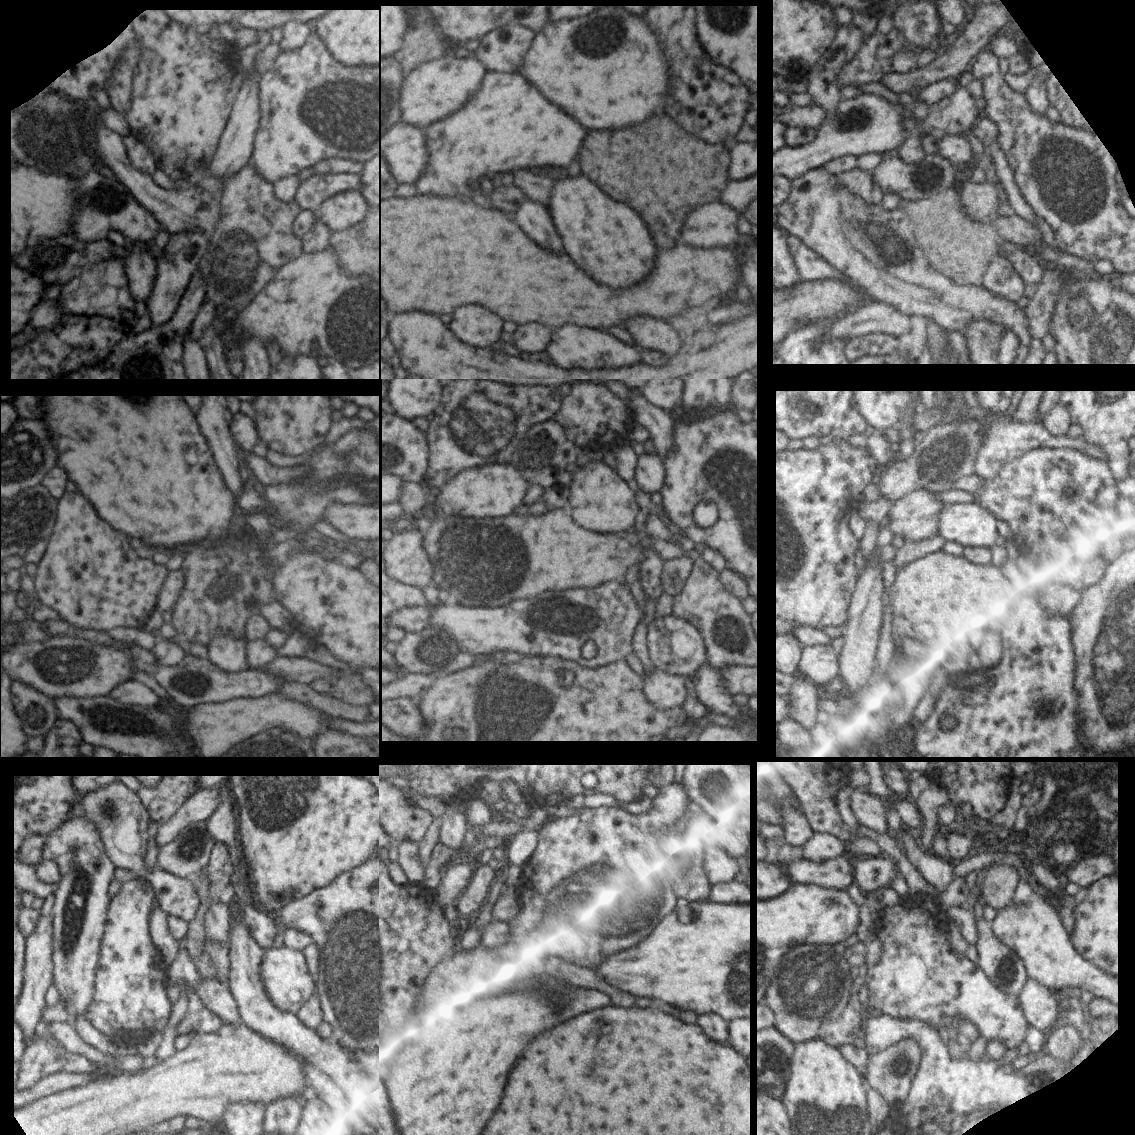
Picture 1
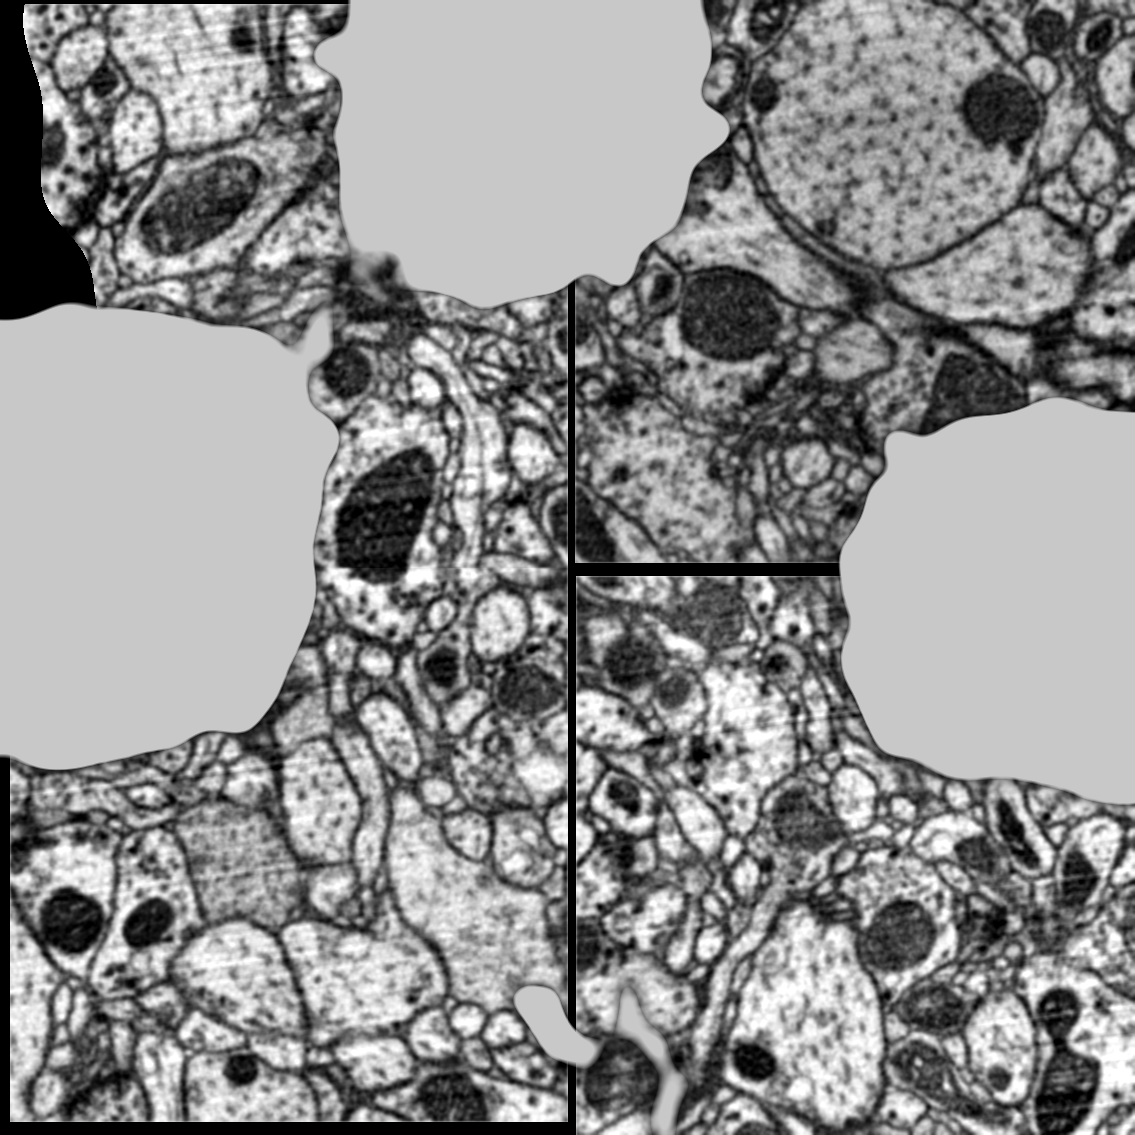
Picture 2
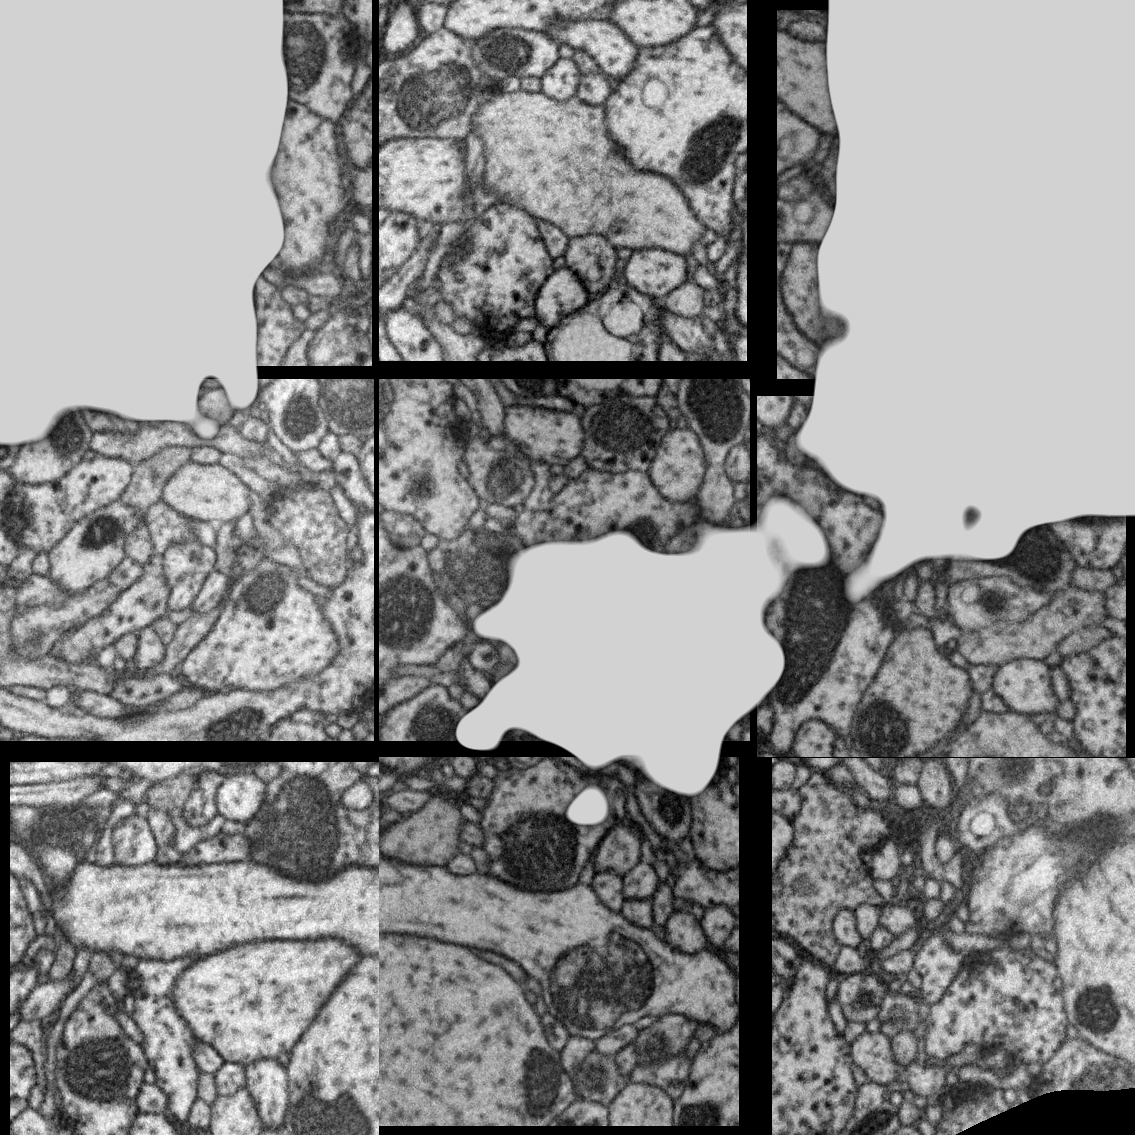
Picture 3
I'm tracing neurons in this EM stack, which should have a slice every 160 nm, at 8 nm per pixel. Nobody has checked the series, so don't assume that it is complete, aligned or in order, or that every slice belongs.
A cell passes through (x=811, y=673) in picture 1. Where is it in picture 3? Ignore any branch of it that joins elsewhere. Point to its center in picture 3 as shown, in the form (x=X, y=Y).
(x=812, y=746)

